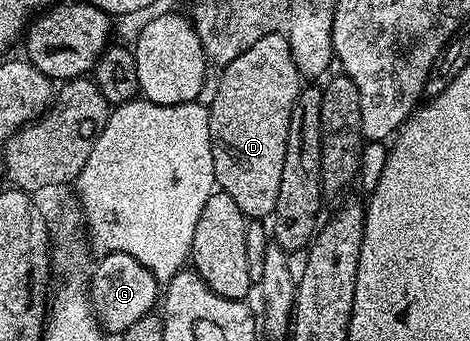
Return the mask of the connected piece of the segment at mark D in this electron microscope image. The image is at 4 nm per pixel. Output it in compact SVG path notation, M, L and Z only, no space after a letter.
M275 31L256 39L244 55L236 55L232 63L221 70L218 90L208 107L210 110L210 131L212 163L217 188L232 195L236 207L248 219L266 219L276 207L280 195L280 175L284 175L284 155L288 147L288 123L292 119L292 107L298 92L304 88L304 78L292 59L290 38L285 32Z

